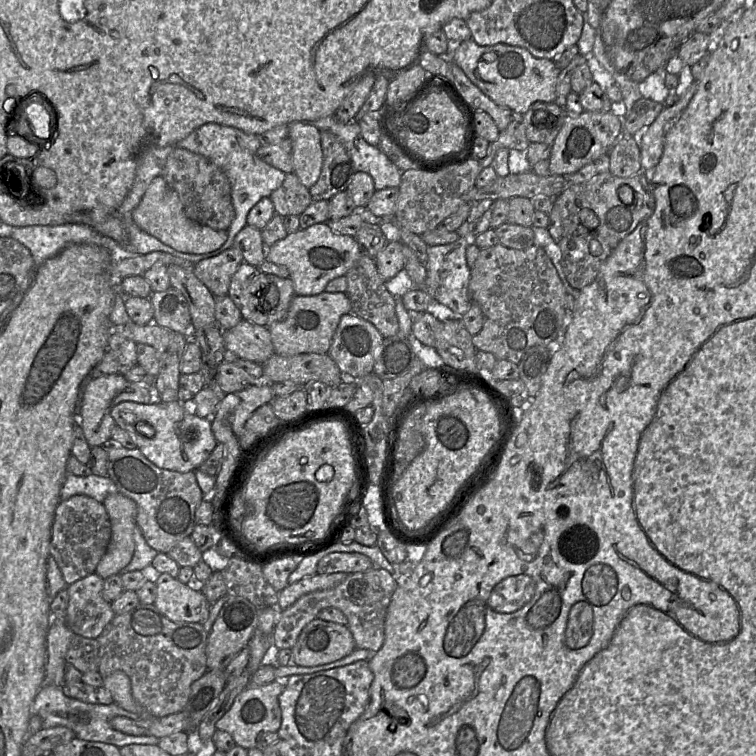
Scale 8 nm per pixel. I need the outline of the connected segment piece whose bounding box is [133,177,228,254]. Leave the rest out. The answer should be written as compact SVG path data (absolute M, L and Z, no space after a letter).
M163 177L155 178L146 190L138 207L133 211L135 224L174 250L187 254L206 254L220 248L228 237L228 231L215 230L190 220L184 213L177 193Z

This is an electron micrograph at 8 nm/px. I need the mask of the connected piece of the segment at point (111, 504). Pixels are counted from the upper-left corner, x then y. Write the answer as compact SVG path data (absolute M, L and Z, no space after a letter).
M120 492L109 494L102 504L110 519L111 538L95 573L106 579L111 575L120 574L132 559L137 505L132 499Z

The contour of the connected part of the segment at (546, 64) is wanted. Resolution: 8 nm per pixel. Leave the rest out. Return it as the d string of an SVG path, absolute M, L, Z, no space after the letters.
M467 39L452 45L450 59L485 95L512 113L525 114L535 102L556 100L556 85L561 70L551 59L534 57L525 48L507 44L481 46Z

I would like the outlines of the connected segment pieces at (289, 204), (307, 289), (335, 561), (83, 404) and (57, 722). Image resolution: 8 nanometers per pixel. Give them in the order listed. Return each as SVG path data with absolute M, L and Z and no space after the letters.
M294 173L286 175L282 185L270 195L275 215L300 216L313 202L309 189Z
M327 223L288 234L266 249L265 260L284 266L293 282L295 295L313 296L325 292L331 280L345 276L359 259L361 248L355 238L334 232Z
M334 552L324 556L317 564L318 574L336 572L356 573L373 567L372 560L358 552Z
M120 372L100 377L89 377L84 383L79 400L78 419L85 438L91 447L111 443L111 431L116 425L111 416L111 409L124 401L150 404L160 400L155 397L152 387L129 382Z
M42 686L34 700L32 706L33 713L41 717L43 729L65 726L75 733L76 738L82 740L113 744L119 748L129 744L157 745L159 741L159 738L154 736L128 735L115 730L109 723L115 716L123 716L133 720L140 718L140 716L119 707L115 702L110 704L86 703L66 696L60 686Z

